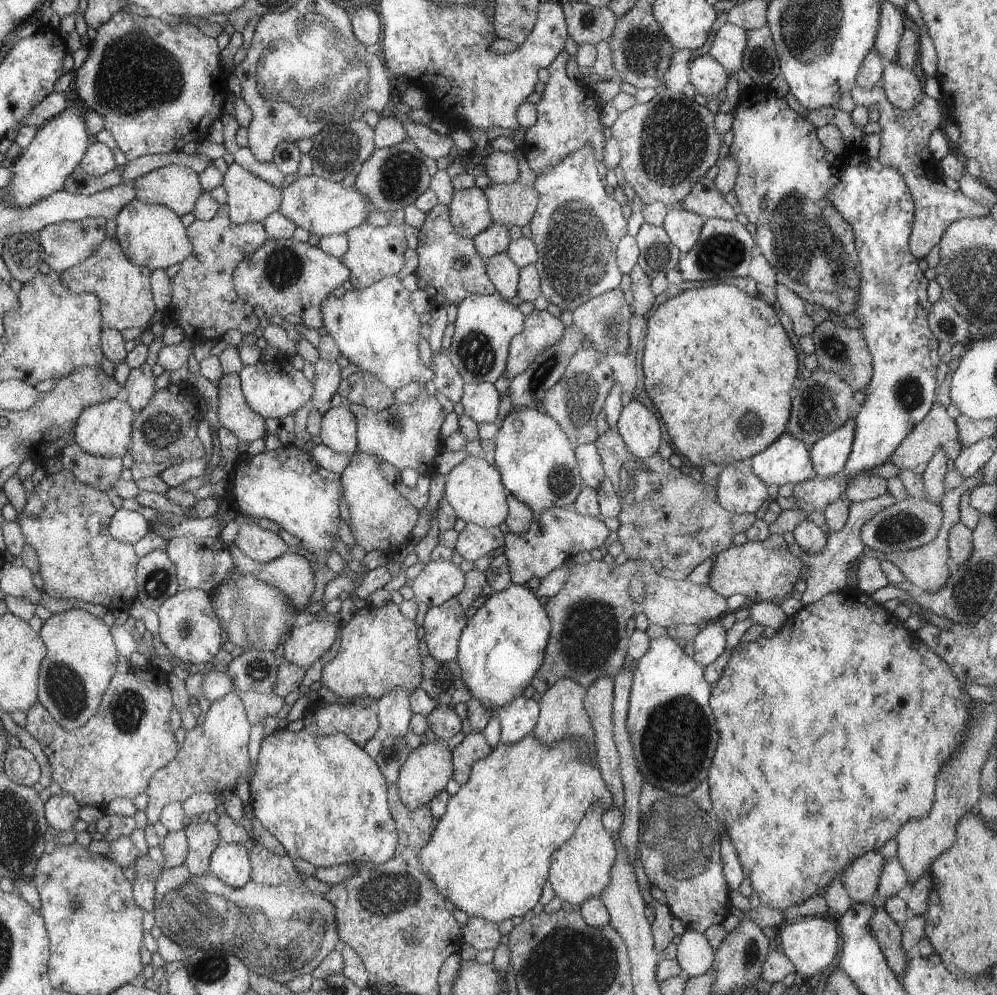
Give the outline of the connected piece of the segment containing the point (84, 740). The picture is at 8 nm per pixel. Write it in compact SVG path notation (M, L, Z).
M130 668L126 673L116 673L114 678L110 681L107 691L103 694L98 712L94 715L83 727L76 729L72 733L66 732L64 728L55 720L47 708L44 708L43 704L39 702L35 704L27 712L27 719L25 722L25 729L41 744L44 754L49 758L53 766L53 778L61 786L66 793L74 795L74 798L79 802L81 807L83 806L96 806L104 808L111 800L119 799L121 797L134 800L139 794L146 793L148 786L152 778L155 776L155 772L159 771L162 767L165 767L172 759L178 755L180 748L176 746L174 742L174 733L176 728L170 728L170 712L172 712L172 690L170 687L160 684L160 676L156 676L150 669L142 670L140 668Z

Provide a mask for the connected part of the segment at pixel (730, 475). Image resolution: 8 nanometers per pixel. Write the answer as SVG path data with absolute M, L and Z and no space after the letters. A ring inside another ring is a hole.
M750 459L733 462L718 476L717 499L731 513L755 513L768 499L766 485L751 471Z

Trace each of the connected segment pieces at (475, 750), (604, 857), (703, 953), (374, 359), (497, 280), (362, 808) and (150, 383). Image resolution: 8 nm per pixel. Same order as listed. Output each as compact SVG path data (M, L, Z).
M474 732L465 736L462 742L454 748L455 777L456 781L463 785L470 778L475 762L485 759L494 750L492 744L482 732Z
M594 807L588 810L578 830L552 857L549 883L562 901L570 902L573 906L581 906L588 899L598 898L611 884L618 848L614 846L612 834L602 826L602 812L605 811Z
M686 929L677 944L676 960L681 964L682 974L697 978L711 970L715 950L710 947L704 934Z
M396 275L341 297L327 296L321 306L323 326L338 345L341 356L361 371L369 372L388 388L398 390L422 376L424 364L418 354L420 316L412 308L410 292Z
M500 253L486 260L487 272L490 279L495 284L499 294L510 301L510 298L517 296L516 284L518 282L518 265L508 256L508 254Z
M279 727L274 730L269 736L263 738L260 744L260 752L257 760L256 775L250 778L250 805L252 806L255 818L260 820L262 826L278 839L278 842L284 846L287 855L294 860L295 858L302 858L306 862L310 862L312 866L317 869L328 868L330 866L338 866L338 864L361 864L372 863L375 865L382 864L390 860L395 855L396 847L398 846L399 836L397 831L397 824L394 817L391 815L388 798L386 798L386 784L385 776L380 772L378 765L362 748L357 745L351 737L344 733L336 733L335 735L318 735L309 733L306 729L301 729L299 732L290 732L286 728Z
M148 363L131 369L125 384L124 399L132 408L140 412L156 392L154 389L155 376L152 367Z

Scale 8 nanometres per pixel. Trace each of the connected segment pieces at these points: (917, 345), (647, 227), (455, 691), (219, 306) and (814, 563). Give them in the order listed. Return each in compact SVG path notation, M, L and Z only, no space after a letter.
M860 144L850 146L852 148L840 156L848 166L836 186L829 190L828 200L844 220L853 226L861 264L860 294L853 314L860 320L858 329L862 331L873 358L872 380L864 390L867 396L865 404L857 406L853 418L855 437L843 468L843 474L848 479L855 479L886 463L908 433L930 412L935 403L938 384L936 368L941 360L937 352L938 340L930 334L927 319L933 305L926 294L929 280L909 249L909 236L914 222L914 199L903 176L896 169L882 165L877 158L870 158Z
M644 223L635 236L639 257L637 264L653 279L658 272L673 273L682 256L679 248L672 244L664 227Z
M432 655L424 657L424 680L420 686L438 702L438 705L446 705L454 707L458 703L467 703L471 698L470 689L463 683L462 669L458 662L448 661L441 663L437 661Z
M227 203L219 206L219 212L214 219L203 221L196 219L188 226L191 243L194 250L180 263L180 271L170 279L172 296L169 313L178 326L194 326L194 332L206 340L218 341L228 330L240 330L243 334L253 333L259 323L254 307L246 304L236 292L233 272L247 256L254 254L270 238L262 223L244 223L237 225L231 220Z
M888 492L876 497L875 499L868 499L859 503L852 503L846 524L842 530L838 532L830 532L827 535L827 543L822 552L815 554L814 556L806 554L797 542L793 544L787 544L788 550L792 554L798 556L803 562L804 572L807 575L805 580L807 589L802 593L801 603L803 606L814 604L817 600L820 600L823 596L830 593L837 593L848 589L848 577L850 570L855 568L860 555L863 554L865 544L861 539L861 528L863 524L866 524L867 520L875 517L877 512L892 506L897 500Z

